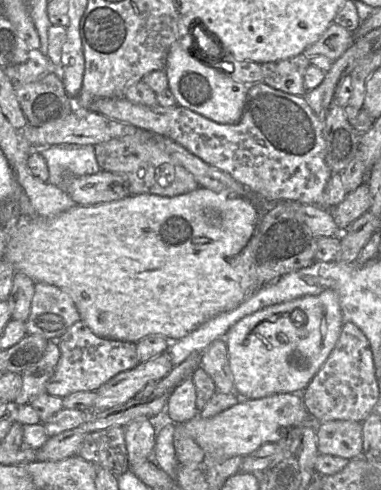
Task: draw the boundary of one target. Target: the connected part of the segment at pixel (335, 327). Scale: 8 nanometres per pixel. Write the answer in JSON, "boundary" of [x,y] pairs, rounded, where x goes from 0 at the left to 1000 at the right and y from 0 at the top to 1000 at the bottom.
{"boundary":[[[874,592],[711,622],[638,647],[588,688],[619,802],[640,814],[682,814],[735,802],[793,804],[882,706],[900,663],[890,604]]]}

